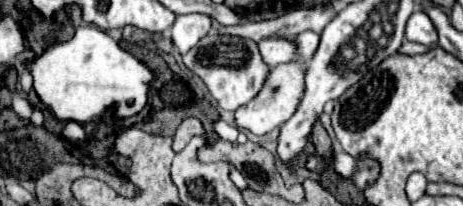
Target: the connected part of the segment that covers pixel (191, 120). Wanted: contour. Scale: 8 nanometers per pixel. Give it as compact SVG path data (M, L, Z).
M185 117L185 119L181 121L181 125L177 127L175 137L173 137L173 149L179 153L193 135L205 135L205 129L203 129L203 125L201 125L199 119L195 119L195 117Z

